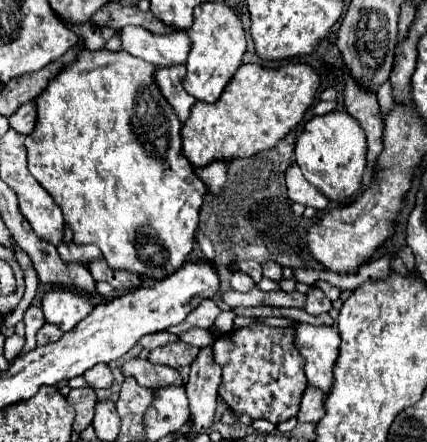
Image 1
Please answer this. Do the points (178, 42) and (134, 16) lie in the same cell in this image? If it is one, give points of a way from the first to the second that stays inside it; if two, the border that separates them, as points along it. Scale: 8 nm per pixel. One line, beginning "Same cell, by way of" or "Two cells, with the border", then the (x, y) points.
Two cells, with the border (116, 30), (119, 30), (120, 28), (126, 26), (137, 26), (145, 28), (147, 29), (147, 31), (152, 31), (156, 34), (166, 35)

